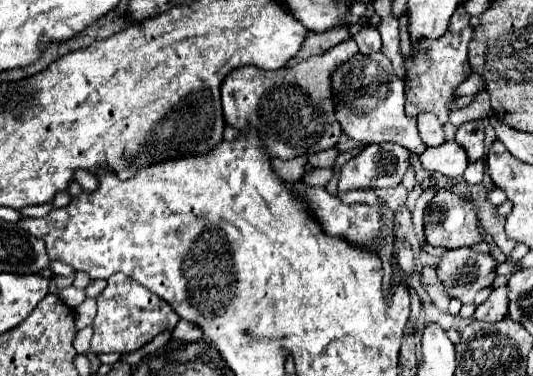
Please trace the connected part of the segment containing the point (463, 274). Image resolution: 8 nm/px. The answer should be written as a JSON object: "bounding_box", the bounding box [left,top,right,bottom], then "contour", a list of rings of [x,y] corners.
{"bounding_box":[437,247,497,303],"contour":[[[475,247],[449,249],[439,259],[437,277],[443,287],[451,291],[451,297],[461,299],[461,303],[471,303],[475,293],[491,287],[497,273],[497,261],[491,253],[479,251]]]}

